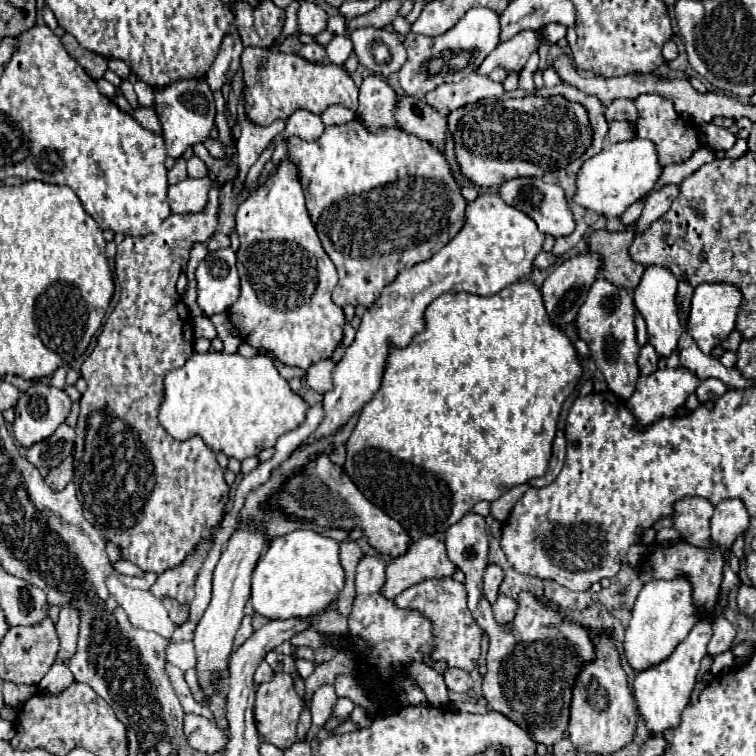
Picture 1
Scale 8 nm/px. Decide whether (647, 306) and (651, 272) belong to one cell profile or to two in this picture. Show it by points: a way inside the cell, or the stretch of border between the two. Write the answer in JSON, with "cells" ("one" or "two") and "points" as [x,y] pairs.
{"cells":"one","points":[[653,289]]}

